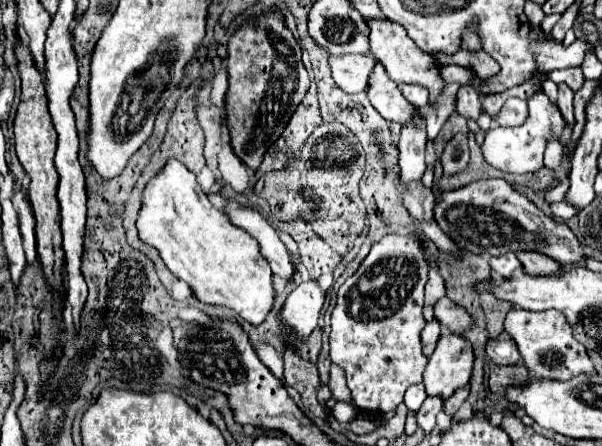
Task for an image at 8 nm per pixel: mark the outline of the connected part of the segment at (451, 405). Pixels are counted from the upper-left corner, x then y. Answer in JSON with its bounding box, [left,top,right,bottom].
[445,384,469,416]

